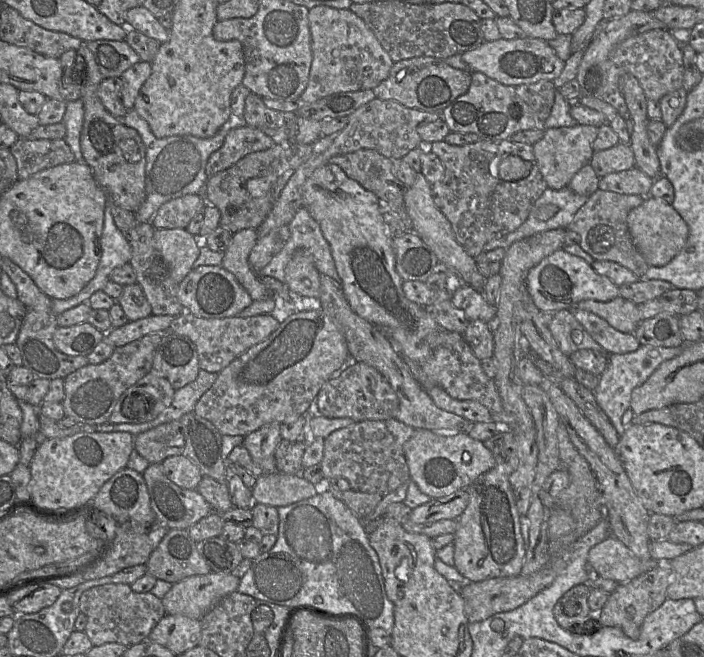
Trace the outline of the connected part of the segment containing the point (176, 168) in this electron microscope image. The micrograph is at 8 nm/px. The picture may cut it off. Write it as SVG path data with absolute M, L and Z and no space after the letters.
M133 109L127 112L121 122L139 133L146 148L145 199L135 212L135 218L140 223L150 223L159 207L172 199L202 193L208 179L205 171L207 161L223 145L225 136L231 130L227 129L225 123L210 138L188 135L157 138L148 123Z

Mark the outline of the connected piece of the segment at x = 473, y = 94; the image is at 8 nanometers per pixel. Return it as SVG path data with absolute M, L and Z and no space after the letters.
M471 74L468 91L441 111L450 132L475 134L480 141L500 142L509 140L515 133L526 130L545 131L545 121L540 121L530 107L517 96L515 87L503 85L488 76Z

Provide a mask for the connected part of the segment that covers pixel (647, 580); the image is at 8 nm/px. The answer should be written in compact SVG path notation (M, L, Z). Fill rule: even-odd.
M656 567L629 582L619 584L617 589L609 595L604 607L595 614L594 618L602 627L617 627L629 638L638 639L640 627L645 617L668 599L667 588L671 579L671 569Z

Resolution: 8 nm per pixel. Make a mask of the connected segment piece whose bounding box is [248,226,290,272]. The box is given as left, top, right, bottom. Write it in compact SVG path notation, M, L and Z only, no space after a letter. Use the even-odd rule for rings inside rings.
M282 226L266 235L259 235L249 254L249 263L254 271L264 268L286 245L290 237L289 226Z

